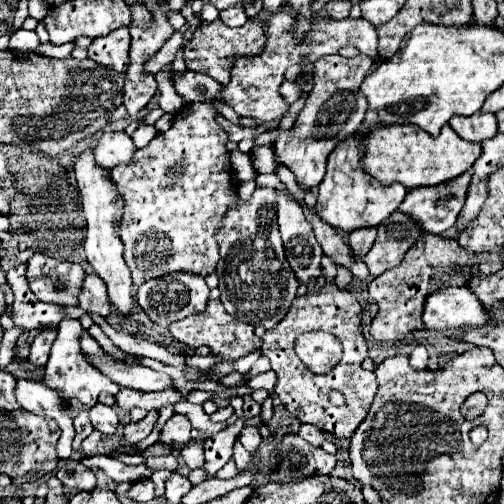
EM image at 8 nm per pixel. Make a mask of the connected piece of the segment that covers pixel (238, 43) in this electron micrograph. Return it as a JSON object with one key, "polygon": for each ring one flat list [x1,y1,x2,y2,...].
{"polygon":[[250,17,242,27,228,27,222,23,222,19,216,19,212,23,202,21,192,39,184,45,184,61,186,67,192,71,208,73,214,77,218,83,228,85,230,83,230,73,238,57,254,57,260,55,266,47,266,33,264,33,264,21,260,17]]}

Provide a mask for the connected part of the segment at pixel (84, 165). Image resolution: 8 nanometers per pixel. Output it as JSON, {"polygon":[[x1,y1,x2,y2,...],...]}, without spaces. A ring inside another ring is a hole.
{"polygon":[[84,149,74,163,74,173,78,181,78,189,82,195,84,215,86,215,86,239,84,239,84,251,88,257,88,263,94,267,96,275,106,283,108,297,112,305,122,313,130,315,134,309,134,295,132,295,132,279,130,269,124,261,124,243,120,241,120,221,124,213,124,199,116,191,116,183,108,175,104,167,100,167,94,161,94,149]]}

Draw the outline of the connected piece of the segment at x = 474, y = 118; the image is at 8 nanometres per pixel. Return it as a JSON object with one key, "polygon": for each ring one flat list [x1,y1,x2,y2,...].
{"polygon":[[474,113,474,115,454,115,450,119,450,127,466,141,482,143,486,139,492,139,492,135,498,133,496,127,496,115,494,113]]}

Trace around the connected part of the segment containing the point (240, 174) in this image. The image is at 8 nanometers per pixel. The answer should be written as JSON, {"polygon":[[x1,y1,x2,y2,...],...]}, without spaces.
{"polygon":[[232,151,232,167,236,171,236,177,240,181,248,181,248,179,254,179,258,173,252,165,252,157,248,153,242,153,242,151]]}

